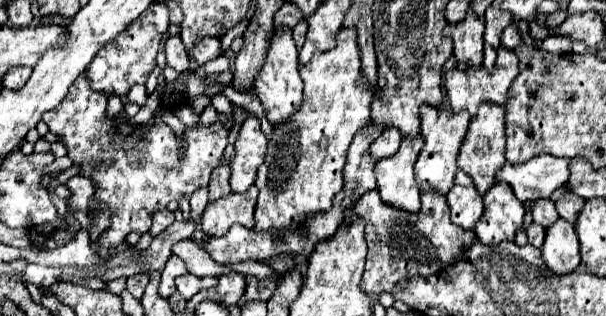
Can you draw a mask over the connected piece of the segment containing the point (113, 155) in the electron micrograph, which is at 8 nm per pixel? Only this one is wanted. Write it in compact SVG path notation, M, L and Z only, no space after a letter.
M186 71L180 75L180 81L166 83L162 101L172 103L162 103L152 117L152 125L146 127L122 117L108 117L108 95L96 93L90 87L86 73L82 73L70 87L62 105L42 115L48 129L58 135L58 141L68 149L68 157L80 167L80 175L92 179L96 191L94 199L108 205L112 225L102 231L102 237L98 239L100 249L108 251L118 247L132 231L148 231L150 217L154 217L158 209L166 209L166 205L178 199L180 193L192 195L196 189L208 186L210 173L220 163L224 147L228 145L228 127L224 123L208 127L194 125L186 127L182 135L176 135L162 121L160 113L178 109L180 103L174 101L190 103L200 95L212 97L222 89L222 83L206 83L206 75L198 77L194 71Z

